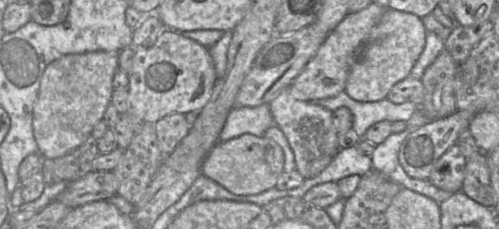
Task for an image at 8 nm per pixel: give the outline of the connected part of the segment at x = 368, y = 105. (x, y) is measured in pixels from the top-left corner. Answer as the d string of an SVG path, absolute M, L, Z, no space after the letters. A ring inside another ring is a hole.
M345 91L340 92L334 97L310 102L317 102L330 111L347 107L353 115L353 129L360 140L364 138L366 131L373 124L382 120L407 122L413 113L419 109L412 102L395 104L387 98L374 102L359 102L352 99Z

